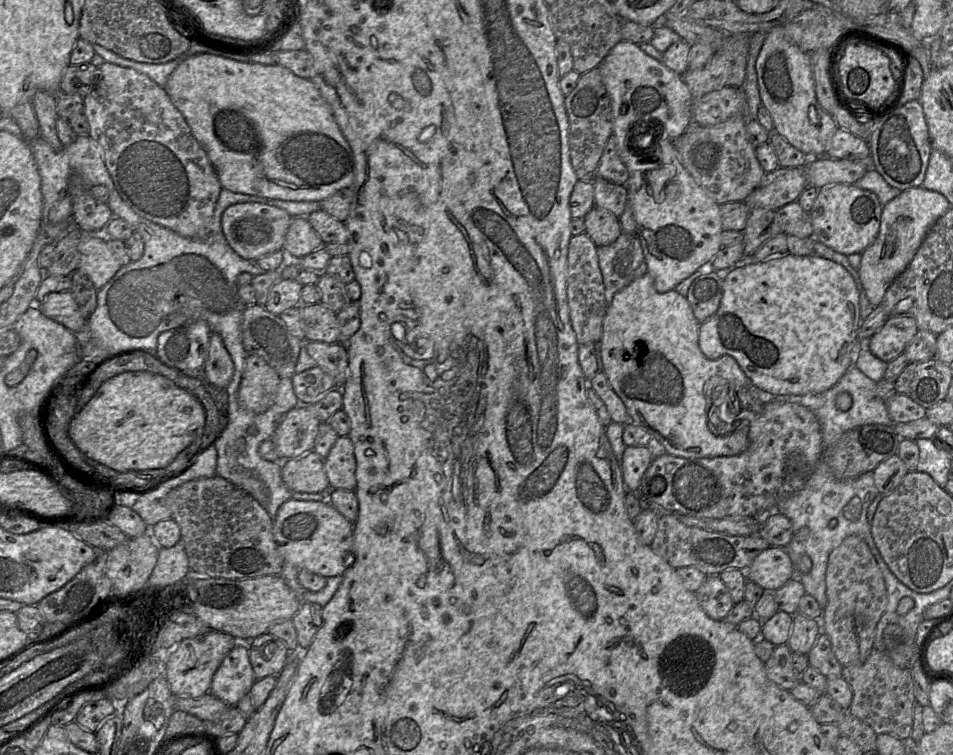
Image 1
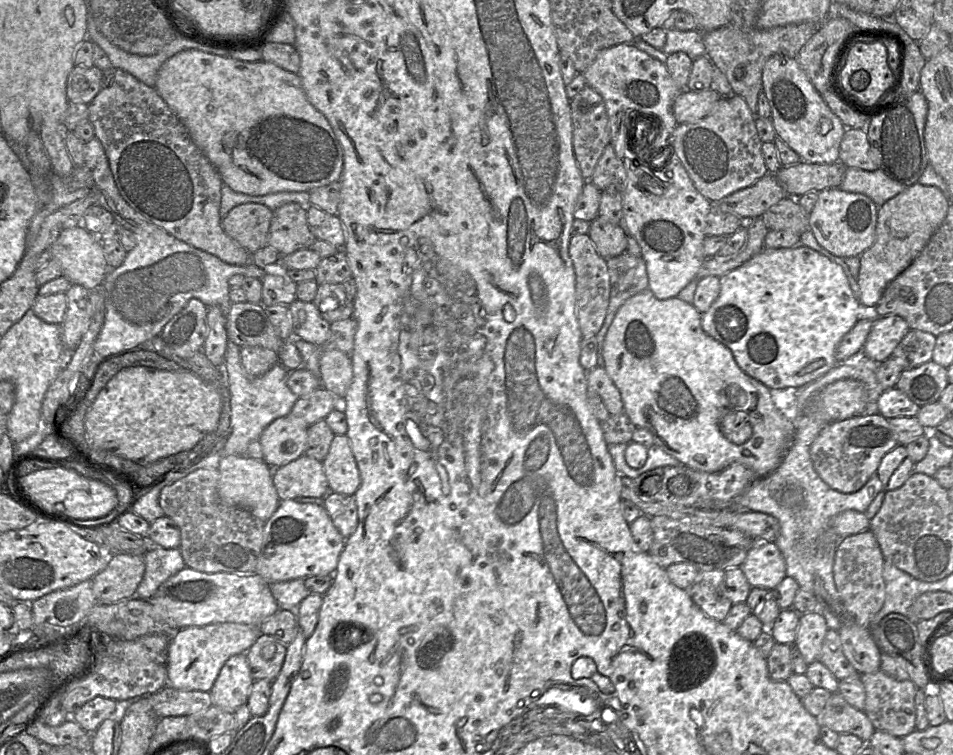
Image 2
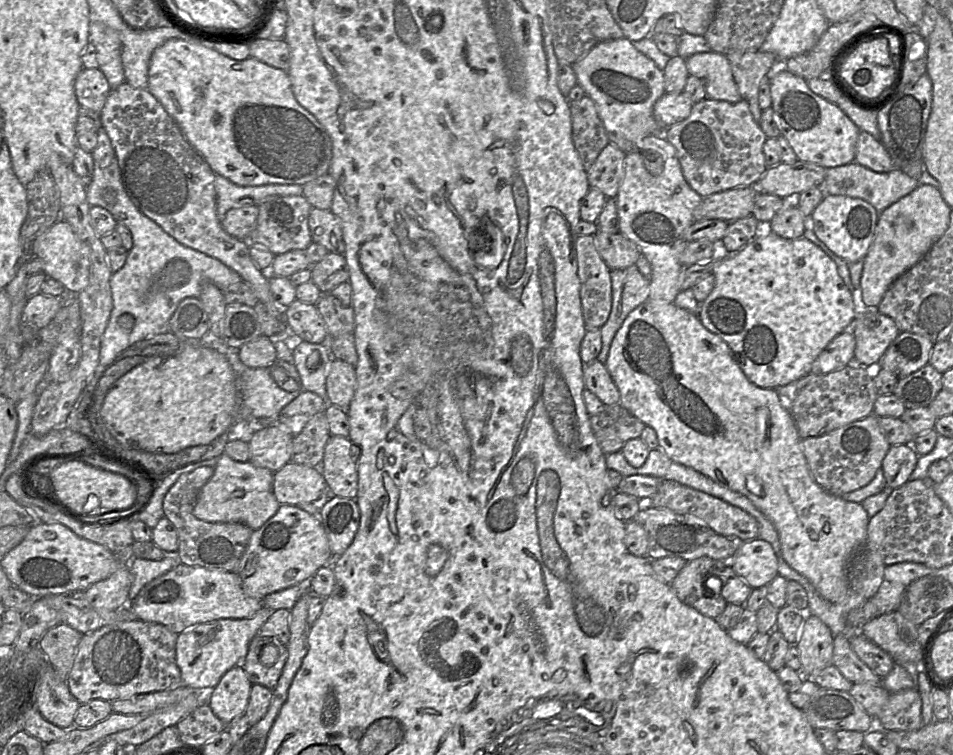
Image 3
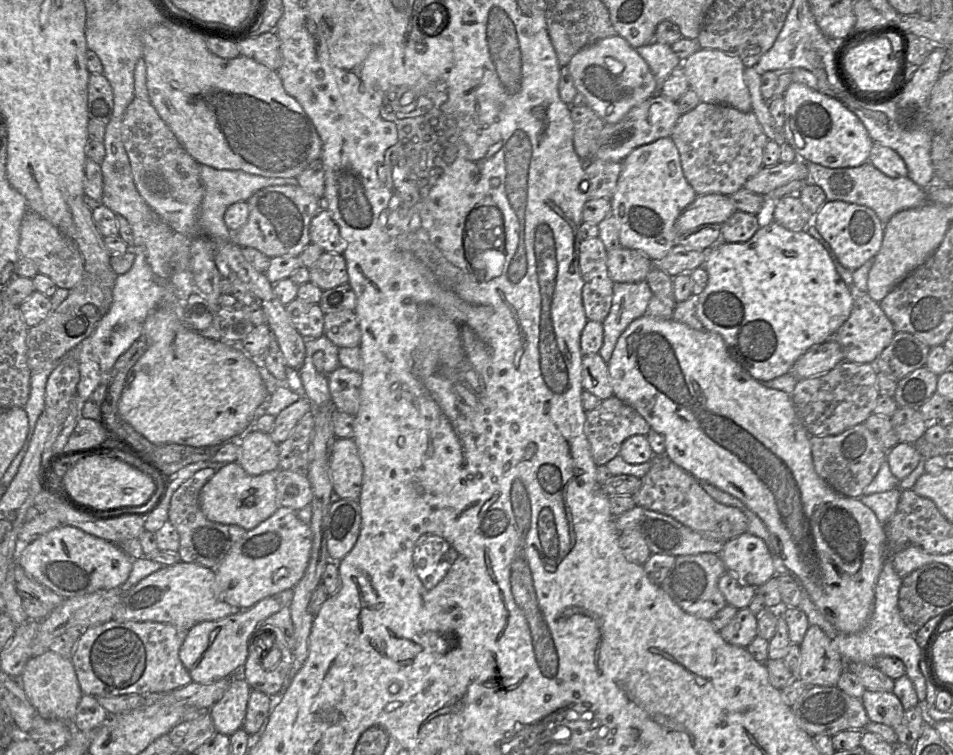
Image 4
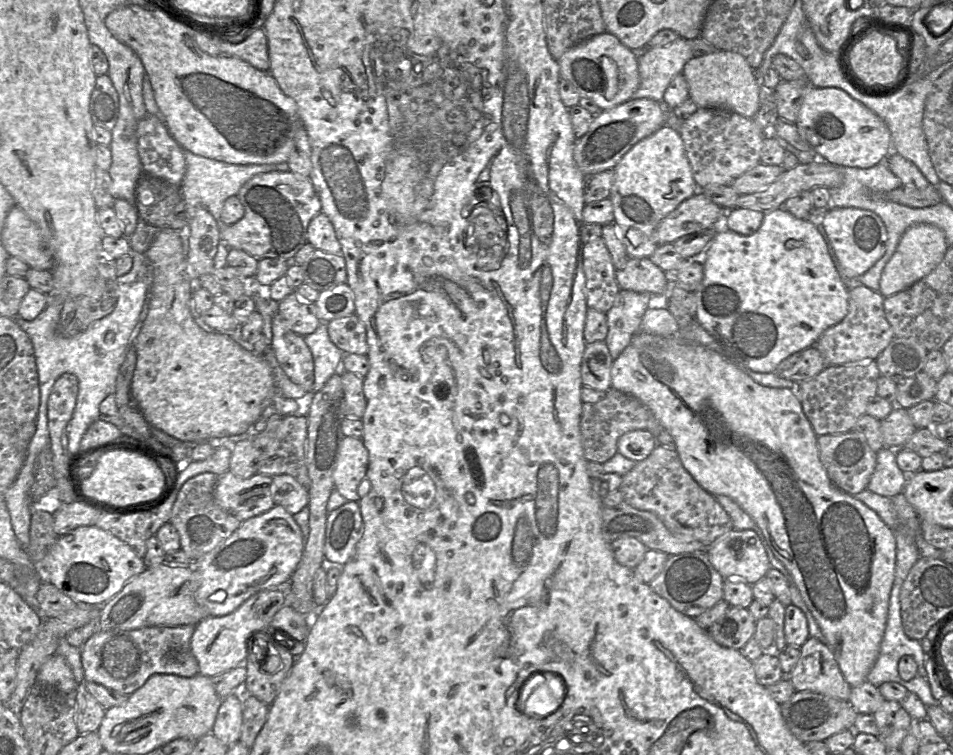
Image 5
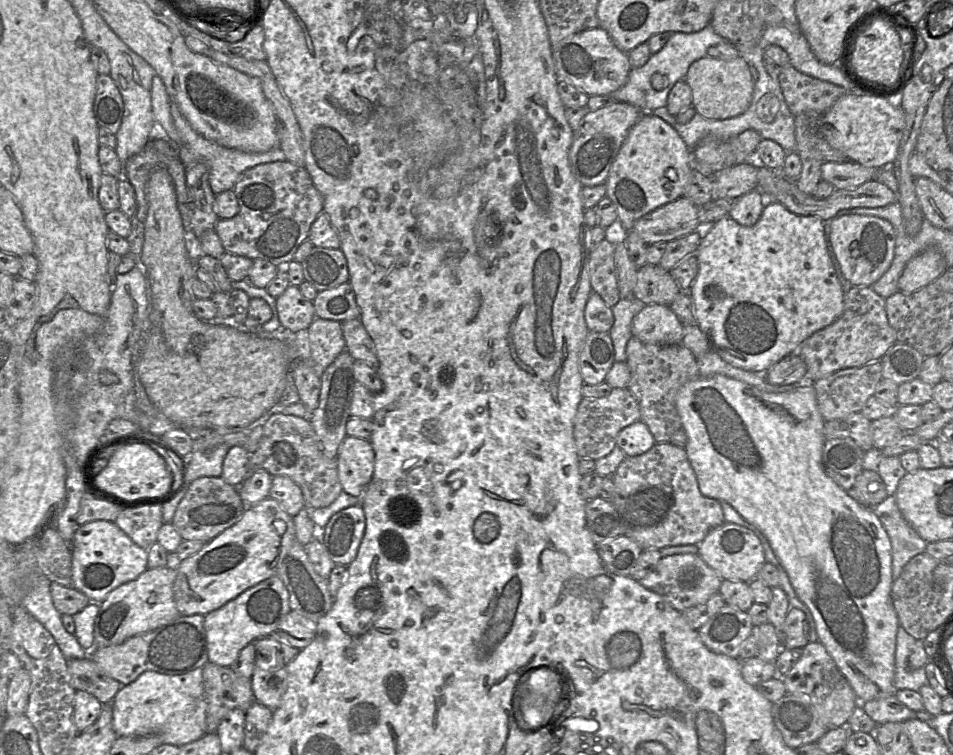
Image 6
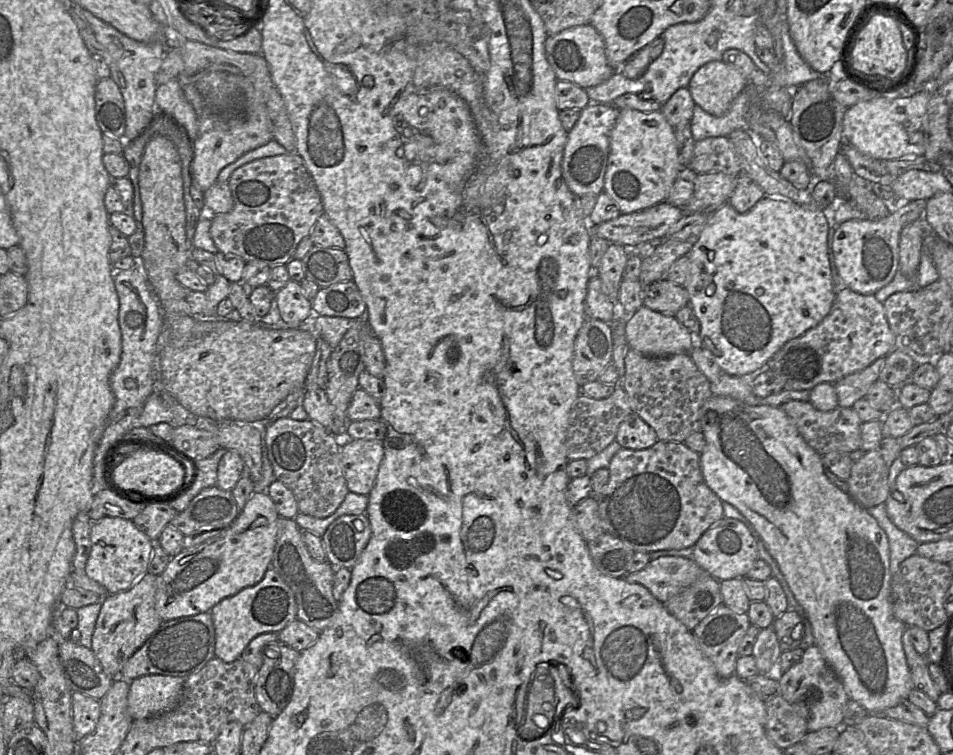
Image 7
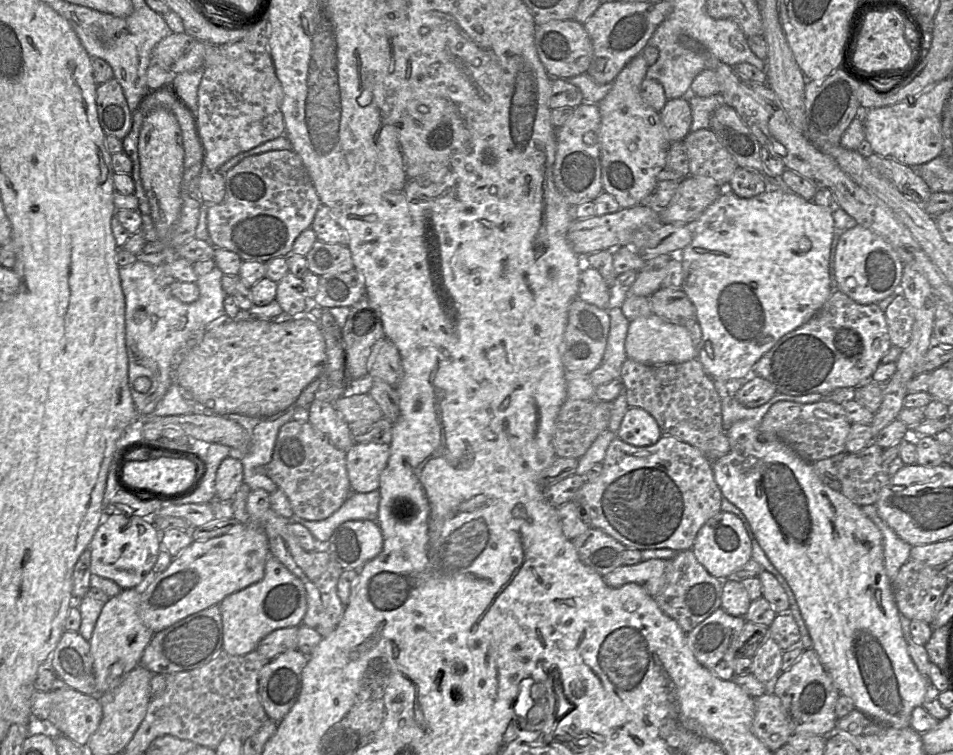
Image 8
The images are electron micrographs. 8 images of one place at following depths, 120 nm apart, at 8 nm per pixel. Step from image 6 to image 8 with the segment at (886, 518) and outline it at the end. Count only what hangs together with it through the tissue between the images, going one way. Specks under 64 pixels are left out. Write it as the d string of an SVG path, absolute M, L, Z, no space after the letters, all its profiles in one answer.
M875 504L861 506L863 513L878 527L883 536L884 567L888 578L895 578L899 569L910 559L912 546L902 540L878 515Z

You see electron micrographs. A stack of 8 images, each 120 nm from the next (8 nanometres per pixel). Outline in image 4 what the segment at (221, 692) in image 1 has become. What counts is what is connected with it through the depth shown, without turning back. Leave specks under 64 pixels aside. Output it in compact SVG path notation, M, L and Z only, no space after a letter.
M232 675L230 677L229 687L221 699L209 709L216 732L230 736L243 727L251 690L251 687L241 675Z

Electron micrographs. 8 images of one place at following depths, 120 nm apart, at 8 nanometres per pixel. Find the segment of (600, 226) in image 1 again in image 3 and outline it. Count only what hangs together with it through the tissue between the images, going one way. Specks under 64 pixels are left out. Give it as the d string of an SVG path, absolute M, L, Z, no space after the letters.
M597 229L593 236L596 249L610 270L625 269L636 264L641 252L621 232L612 234Z

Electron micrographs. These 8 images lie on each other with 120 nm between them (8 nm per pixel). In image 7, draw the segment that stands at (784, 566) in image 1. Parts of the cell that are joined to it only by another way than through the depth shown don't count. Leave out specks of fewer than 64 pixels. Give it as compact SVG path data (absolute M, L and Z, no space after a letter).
M723 517L698 539L693 546L691 558L703 571L718 581L743 579L758 559L757 544L742 522Z

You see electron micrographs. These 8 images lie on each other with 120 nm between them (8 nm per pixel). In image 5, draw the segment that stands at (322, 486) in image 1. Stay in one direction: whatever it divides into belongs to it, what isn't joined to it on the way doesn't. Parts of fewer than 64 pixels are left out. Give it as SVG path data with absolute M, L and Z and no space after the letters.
M280 474L273 477L273 499L276 505L283 506L290 514L294 515L308 506L308 490L301 485L293 476Z

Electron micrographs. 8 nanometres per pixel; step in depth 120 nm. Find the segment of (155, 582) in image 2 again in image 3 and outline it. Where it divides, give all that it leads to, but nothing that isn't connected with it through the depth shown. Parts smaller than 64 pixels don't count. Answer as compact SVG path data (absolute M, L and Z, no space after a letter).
M178 550L176 552L165 552L165 557L161 560L133 558L129 563L129 569L133 575L133 582L129 590L129 602L139 594L146 584L181 563Z

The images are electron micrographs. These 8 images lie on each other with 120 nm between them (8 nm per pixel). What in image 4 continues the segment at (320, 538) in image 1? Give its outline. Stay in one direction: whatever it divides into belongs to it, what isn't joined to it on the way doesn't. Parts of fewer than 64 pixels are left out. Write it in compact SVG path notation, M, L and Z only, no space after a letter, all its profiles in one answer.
M279 506L275 513L252 530L248 530L229 550L222 562L214 569L217 597L241 610L253 607L260 600L293 589L302 579L308 567L313 544L310 525L298 517L296 511Z

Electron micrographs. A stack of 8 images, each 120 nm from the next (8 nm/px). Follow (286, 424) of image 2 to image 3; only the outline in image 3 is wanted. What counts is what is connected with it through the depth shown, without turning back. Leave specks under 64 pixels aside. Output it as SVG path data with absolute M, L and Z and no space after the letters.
M278 422L257 430L249 441L249 461L257 467L278 471L291 461L293 437Z

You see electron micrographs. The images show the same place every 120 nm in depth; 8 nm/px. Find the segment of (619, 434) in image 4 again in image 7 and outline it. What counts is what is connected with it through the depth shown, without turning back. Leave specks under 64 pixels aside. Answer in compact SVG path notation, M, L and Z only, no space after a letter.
M615 385L615 390L609 397L603 399L594 399L581 393L573 404L566 432L568 461L588 460L604 450L615 440L619 425L632 412L626 391L618 385Z

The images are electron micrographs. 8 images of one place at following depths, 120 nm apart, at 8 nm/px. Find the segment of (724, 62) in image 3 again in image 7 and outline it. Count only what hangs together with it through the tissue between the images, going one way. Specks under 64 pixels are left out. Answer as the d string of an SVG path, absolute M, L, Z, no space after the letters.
M720 60L701 66L687 88L696 105L712 116L721 117L748 83L748 77L738 67Z

